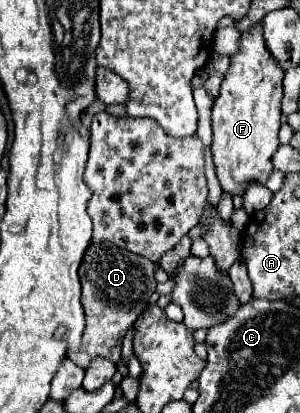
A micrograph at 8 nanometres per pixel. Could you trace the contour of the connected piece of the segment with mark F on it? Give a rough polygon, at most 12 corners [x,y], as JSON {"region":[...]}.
{"region":[[262,24],[242,34],[212,110],[228,196],[266,184],[284,72]]}

